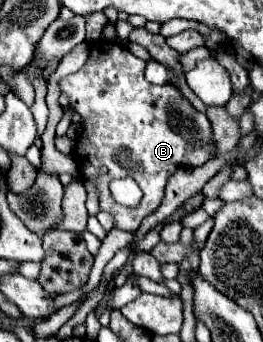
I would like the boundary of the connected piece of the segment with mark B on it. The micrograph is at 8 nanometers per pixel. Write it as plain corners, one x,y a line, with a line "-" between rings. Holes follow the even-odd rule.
98,41
98,45
90,47
90,57
84,63
84,67
60,81
62,91
70,99
70,107
82,117
84,121
84,133
80,135
76,149
72,157
76,159
84,179
98,179
100,189
100,209
110,211
116,219
116,227
122,231
136,231
142,223
142,219
150,213
154,213
164,197
164,183
166,179
182,165
200,167
208,159
216,155
216,145
212,137
212,125
208,117
200,111
196,111
182,93
166,83
166,85
152,85
144,77
146,61
134,57
126,47
114,41
-
100,167
106,167
106,173
100,173
-
120,177
132,177
138,179
138,187
142,189
142,199
138,207
124,207
112,199
110,193
110,181

